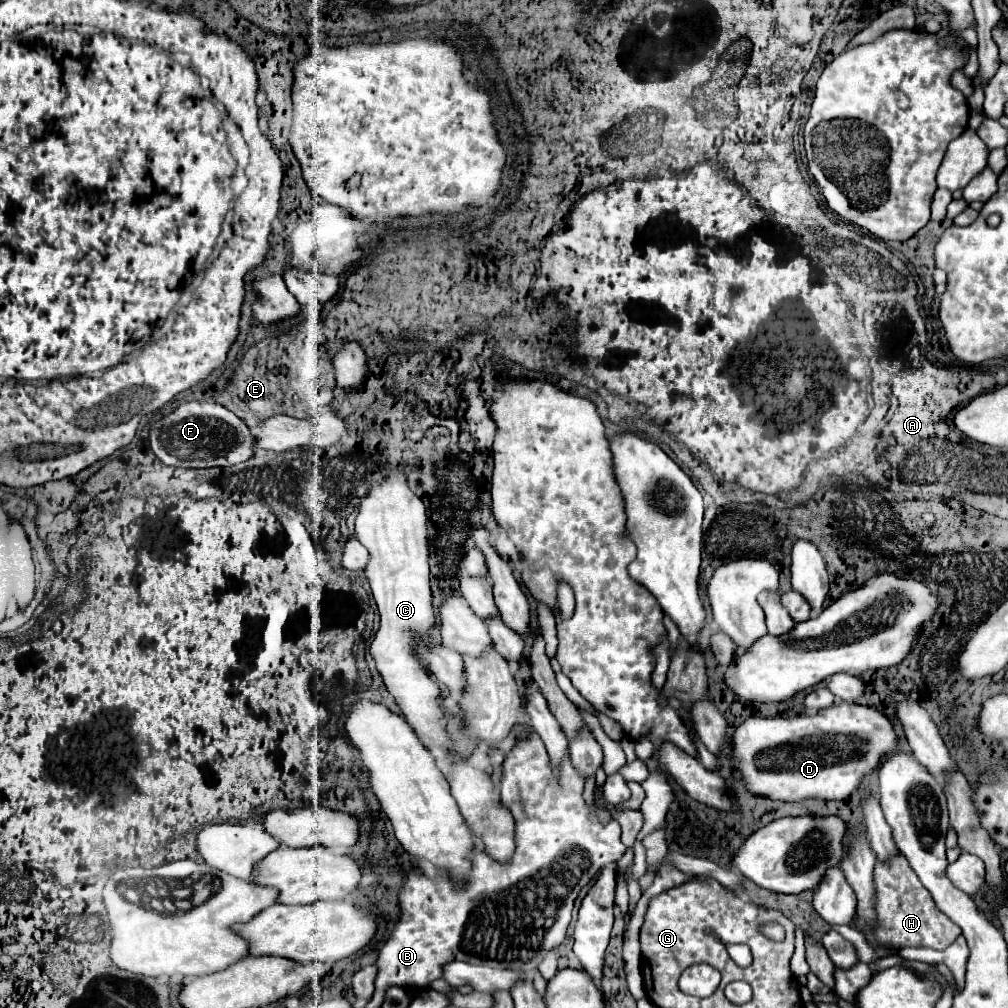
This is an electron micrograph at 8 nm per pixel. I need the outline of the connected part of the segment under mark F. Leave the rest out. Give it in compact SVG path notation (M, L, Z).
M207 400L185 402L175 412L157 420L149 432L149 444L163 464L181 468L233 466L253 458L255 454L255 438L249 426L225 406Z

